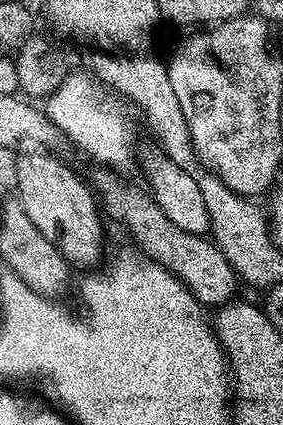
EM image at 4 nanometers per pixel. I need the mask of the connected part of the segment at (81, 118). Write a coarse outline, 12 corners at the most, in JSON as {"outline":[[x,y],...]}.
{"outline":[[86,72],[45,99],[55,131],[102,166],[134,154],[127,103]]}

